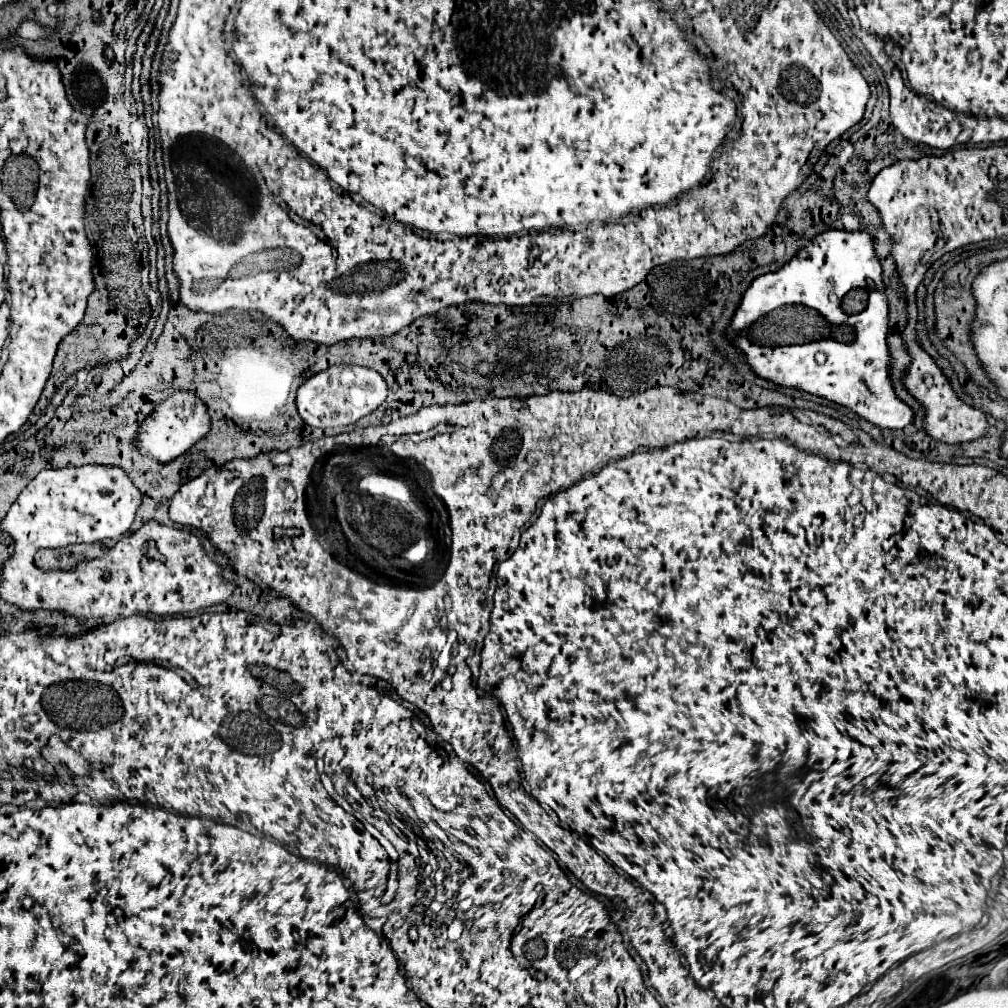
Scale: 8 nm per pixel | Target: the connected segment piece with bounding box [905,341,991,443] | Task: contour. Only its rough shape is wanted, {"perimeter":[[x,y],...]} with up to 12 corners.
{"perimeter":[[919,341],[905,377],[927,409],[925,431],[943,443],[989,433],[985,411],[967,405]]}

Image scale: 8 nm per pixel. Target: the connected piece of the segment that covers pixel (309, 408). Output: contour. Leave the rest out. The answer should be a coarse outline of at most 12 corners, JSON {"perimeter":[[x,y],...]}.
{"perimeter":[[331,365],[297,389],[311,427],[351,425],[385,401],[375,369]]}

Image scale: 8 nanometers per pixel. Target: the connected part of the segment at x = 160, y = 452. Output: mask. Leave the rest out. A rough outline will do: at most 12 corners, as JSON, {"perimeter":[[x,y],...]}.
{"perimeter":[[165,399],[141,425],[139,449],[159,461],[183,455],[209,431],[201,401]]}

